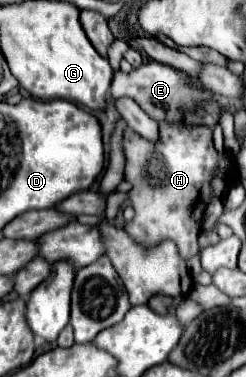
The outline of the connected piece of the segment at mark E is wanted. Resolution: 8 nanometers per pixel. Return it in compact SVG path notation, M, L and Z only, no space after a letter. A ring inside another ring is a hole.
M153 60L147 64L141 64L139 68L133 68L131 72L117 70L113 74L113 82L111 82L111 96L113 98L121 98L121 96L133 98L157 122L161 122L161 120L181 122L181 120L185 120L189 108L193 108L199 98L207 98L201 90L189 86L185 82L185 78L181 76L181 72L177 72L175 68L171 68L167 64L159 64Z

